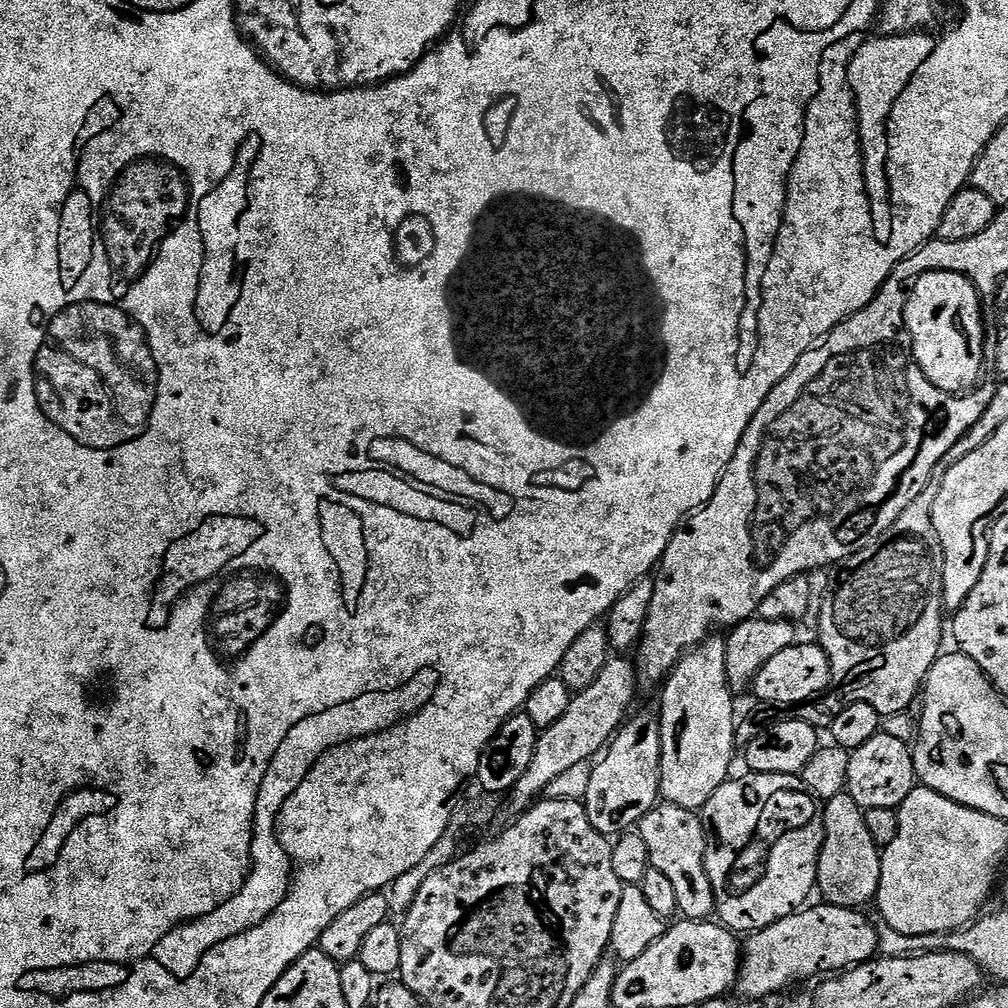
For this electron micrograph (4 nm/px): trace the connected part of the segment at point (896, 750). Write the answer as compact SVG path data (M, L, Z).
M883 730L876 733L870 742L862 742L862 746L851 749L846 770L846 791L858 806L865 810L870 808L899 809L902 802L918 787L916 779L916 763L912 757L913 749L907 744L898 742L898 738L890 738Z

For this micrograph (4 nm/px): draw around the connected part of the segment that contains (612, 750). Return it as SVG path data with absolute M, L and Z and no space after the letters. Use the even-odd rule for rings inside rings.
M655 711L640 712L634 716L612 737L606 751L592 764L590 790L586 790L582 801L590 826L594 826L598 834L609 838L619 838L625 832L633 831L661 799L660 718Z

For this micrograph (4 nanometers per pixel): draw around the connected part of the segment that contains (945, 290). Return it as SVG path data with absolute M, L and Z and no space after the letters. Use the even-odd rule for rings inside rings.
M930 271L920 275L905 295L904 326L912 344L912 355L936 389L958 394L977 385L975 383L982 372L984 360L984 326L980 300L982 296L975 281L956 271Z

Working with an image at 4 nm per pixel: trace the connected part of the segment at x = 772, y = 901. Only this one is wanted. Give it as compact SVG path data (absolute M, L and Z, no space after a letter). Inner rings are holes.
M745 771L743 775L738 777L737 780L735 778L725 780L722 786L718 786L718 790L714 790L710 802L704 804L702 819L708 833L704 869L710 878L710 886L714 890L714 898L716 899L715 915L718 917L719 923L737 934L751 934L760 932L766 926L770 926L782 918L794 915L795 912L801 911L809 903L808 895L814 892L816 888L816 867L820 861L820 851L824 845L824 809L821 801L817 800L811 792L801 790L799 787L797 787L798 789L792 788L795 784L798 784L796 776L762 774L761 772L750 771Z

